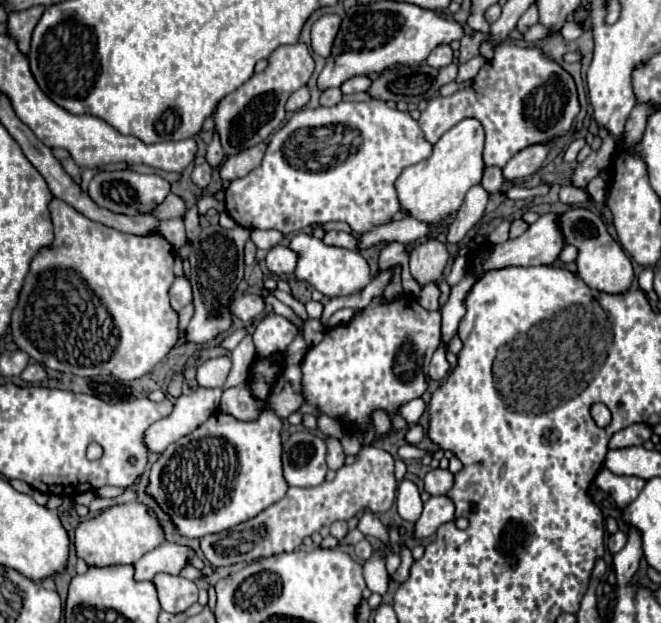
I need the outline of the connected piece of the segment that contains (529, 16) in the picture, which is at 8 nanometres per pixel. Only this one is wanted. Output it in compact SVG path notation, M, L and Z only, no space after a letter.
M533 4L533 6L529 6L529 10L519 18L517 28L519 28L519 32L525 32L525 30L529 30L533 24L537 24L537 22L539 22L539 10L537 10L537 4Z

